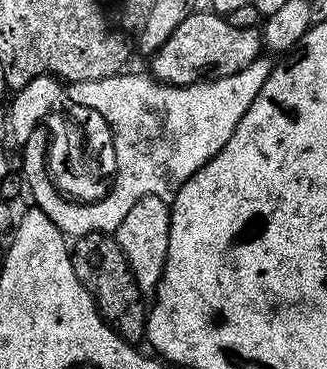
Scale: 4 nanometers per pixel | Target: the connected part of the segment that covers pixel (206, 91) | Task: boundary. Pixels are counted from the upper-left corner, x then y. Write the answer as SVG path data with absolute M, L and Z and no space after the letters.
M268 59L251 63L247 71L218 81L203 81L199 85L163 85L152 76L122 75L101 82L70 84L67 101L74 107L95 107L112 122L114 145L120 152L120 184L115 198L109 202L85 205L83 209L55 201L55 191L45 175L44 140L34 139L24 146L25 177L33 192L36 208L48 215L51 223L63 226L66 234L116 234L131 209L148 196L176 198L178 191L203 167L207 167L231 143L243 115L251 111L251 103L259 99L263 83L271 79L275 65Z

